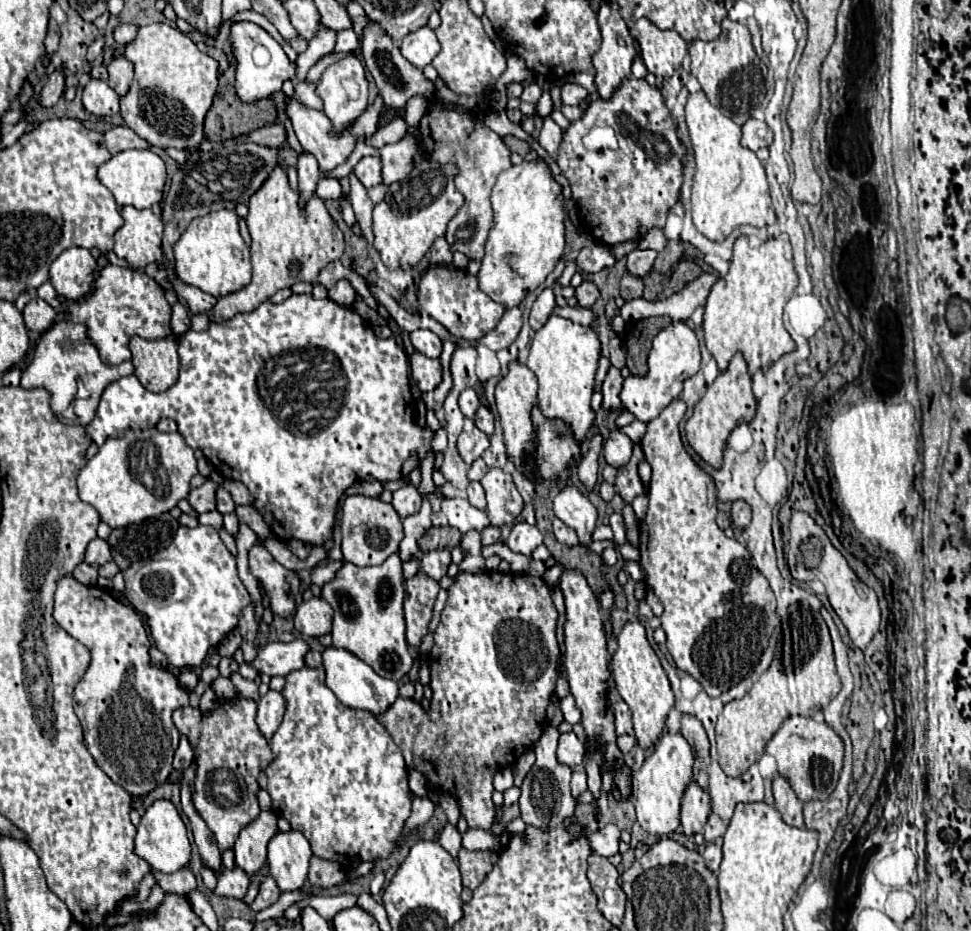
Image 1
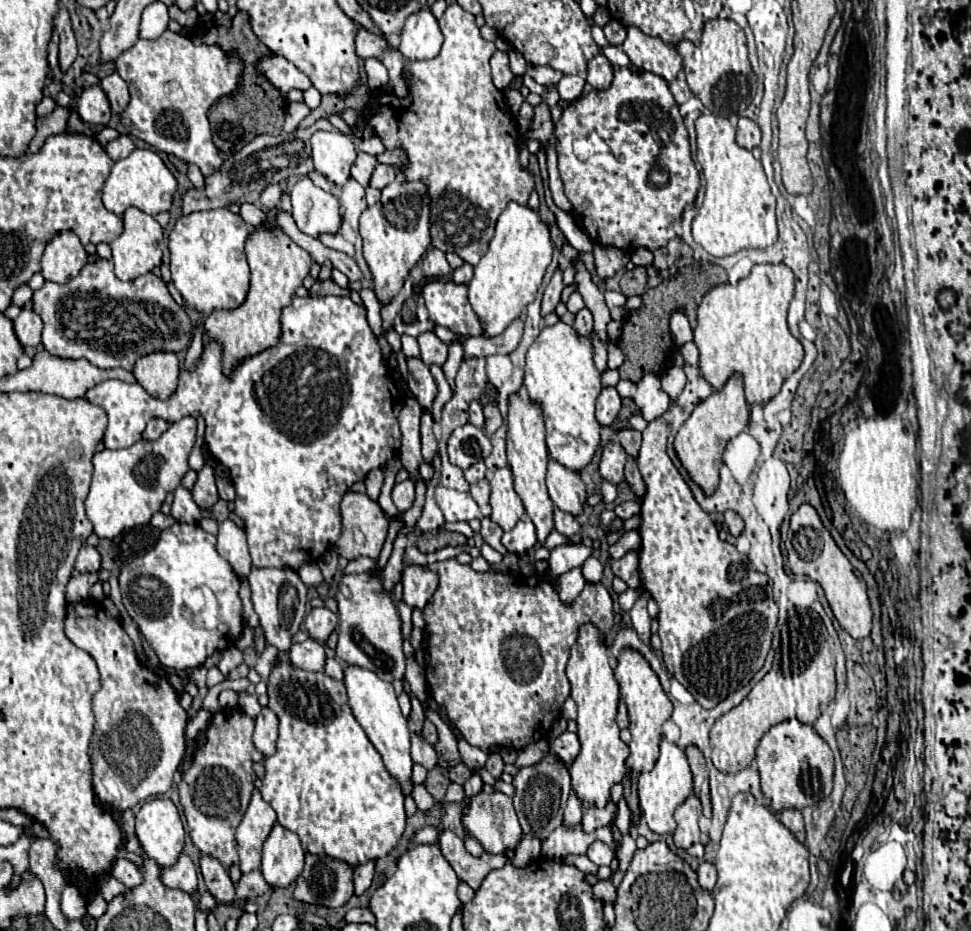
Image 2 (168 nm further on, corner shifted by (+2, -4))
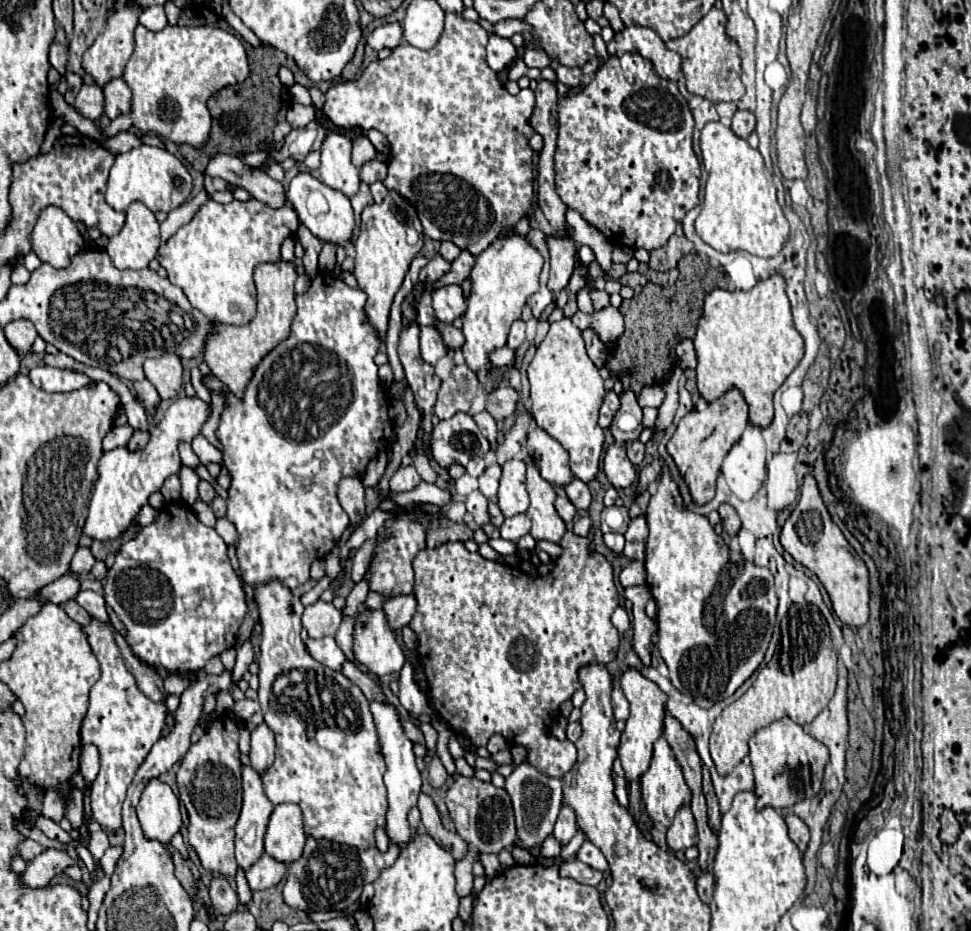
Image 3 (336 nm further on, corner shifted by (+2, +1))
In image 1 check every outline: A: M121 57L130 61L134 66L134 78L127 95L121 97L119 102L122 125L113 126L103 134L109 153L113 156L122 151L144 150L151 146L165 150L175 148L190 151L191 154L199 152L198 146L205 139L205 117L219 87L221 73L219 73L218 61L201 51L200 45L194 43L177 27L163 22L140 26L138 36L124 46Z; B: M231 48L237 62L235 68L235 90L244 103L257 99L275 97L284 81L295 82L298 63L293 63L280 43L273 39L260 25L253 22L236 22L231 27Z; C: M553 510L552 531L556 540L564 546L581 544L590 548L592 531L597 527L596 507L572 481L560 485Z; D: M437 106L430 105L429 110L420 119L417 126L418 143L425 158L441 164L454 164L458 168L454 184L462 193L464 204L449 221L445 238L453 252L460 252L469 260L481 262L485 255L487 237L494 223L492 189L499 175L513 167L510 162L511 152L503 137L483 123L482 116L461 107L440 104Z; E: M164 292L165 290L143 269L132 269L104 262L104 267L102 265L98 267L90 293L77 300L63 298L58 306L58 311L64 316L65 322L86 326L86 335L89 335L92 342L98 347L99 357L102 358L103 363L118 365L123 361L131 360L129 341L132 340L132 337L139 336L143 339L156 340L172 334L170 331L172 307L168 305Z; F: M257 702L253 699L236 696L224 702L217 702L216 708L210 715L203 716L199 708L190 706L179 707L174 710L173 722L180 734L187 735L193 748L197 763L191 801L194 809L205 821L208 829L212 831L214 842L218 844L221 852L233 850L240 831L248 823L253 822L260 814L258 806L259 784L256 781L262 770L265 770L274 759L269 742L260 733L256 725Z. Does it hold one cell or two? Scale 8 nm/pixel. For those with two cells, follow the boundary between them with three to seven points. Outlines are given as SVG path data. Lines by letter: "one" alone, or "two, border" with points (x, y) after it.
A: two, border (122, 123), (129, 126), (151, 145)
B: one
C: two, border (555, 517), (557, 516), (566, 525), (571, 526), (575, 530), (579, 543)
D: one
E: one
F: one

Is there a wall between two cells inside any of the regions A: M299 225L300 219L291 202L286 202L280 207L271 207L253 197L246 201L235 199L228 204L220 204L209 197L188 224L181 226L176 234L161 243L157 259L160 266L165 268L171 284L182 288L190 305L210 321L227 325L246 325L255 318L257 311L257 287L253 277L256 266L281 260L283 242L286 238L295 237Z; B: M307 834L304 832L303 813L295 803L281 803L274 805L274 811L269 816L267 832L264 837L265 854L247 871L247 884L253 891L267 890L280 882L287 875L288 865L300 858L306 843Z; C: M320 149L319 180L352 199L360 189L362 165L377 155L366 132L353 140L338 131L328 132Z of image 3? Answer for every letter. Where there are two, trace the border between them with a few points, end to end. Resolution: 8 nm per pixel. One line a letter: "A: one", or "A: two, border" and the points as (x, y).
A: one
B: two, border (265, 854), (268, 853), (287, 865)
C: two, border (352, 140), (350, 158), (360, 169)

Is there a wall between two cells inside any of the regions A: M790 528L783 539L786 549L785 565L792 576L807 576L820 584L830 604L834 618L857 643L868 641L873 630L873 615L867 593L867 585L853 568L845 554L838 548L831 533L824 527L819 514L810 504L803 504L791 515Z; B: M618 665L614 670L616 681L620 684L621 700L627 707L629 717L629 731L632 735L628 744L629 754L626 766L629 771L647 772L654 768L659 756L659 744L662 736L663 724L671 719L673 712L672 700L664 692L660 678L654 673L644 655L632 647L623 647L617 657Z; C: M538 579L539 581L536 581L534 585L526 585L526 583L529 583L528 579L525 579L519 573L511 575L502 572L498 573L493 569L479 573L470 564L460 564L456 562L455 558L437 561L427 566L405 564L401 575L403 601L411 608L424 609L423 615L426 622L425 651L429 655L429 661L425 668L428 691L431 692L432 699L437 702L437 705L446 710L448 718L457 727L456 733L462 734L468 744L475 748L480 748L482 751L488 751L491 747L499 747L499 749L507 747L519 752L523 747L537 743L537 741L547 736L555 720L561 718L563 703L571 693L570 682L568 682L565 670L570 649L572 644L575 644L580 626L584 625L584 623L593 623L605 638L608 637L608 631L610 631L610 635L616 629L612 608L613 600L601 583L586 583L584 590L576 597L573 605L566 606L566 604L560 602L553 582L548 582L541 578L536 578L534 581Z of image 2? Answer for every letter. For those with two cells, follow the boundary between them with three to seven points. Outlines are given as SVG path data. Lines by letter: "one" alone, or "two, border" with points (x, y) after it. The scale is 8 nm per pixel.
A: one
B: one
C: two, border (427, 565), (435, 571), (438, 581), (424, 608)

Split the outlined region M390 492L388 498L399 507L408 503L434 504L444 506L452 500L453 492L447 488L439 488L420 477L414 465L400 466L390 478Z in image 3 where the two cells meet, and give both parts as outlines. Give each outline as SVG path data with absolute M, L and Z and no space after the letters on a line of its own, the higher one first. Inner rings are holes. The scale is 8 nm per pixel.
M414 465L400 466L390 478L390 491L392 492L408 492L416 488L423 479L417 473Z
M421 481L416 488L408 492L392 492L388 498L398 504L399 507L408 506L408 503L415 504L434 504L444 506L452 500L453 492L447 488L439 488L436 484Z

